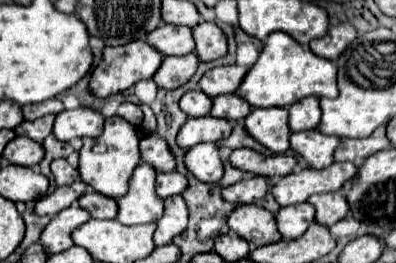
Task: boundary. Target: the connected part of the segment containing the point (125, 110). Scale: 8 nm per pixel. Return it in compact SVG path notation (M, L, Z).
M123 102L123 104L119 106L117 114L123 116L123 118L125 118L129 124L133 124L133 126L139 126L141 120L143 120L143 112L141 112L141 108L139 108L137 104L131 104L131 102Z

